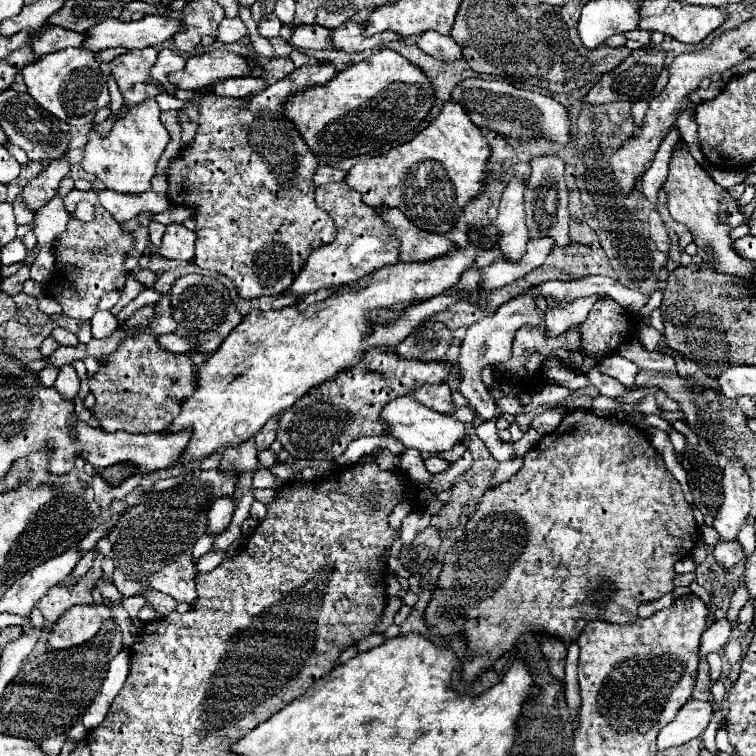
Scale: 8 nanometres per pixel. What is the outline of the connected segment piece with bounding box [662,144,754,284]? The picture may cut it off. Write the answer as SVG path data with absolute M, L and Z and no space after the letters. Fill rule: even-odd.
M680 144L680 150L672 156L670 160L670 172L668 178L662 186L668 194L668 210L670 216L682 224L688 226L688 230L692 232L694 244L698 246L698 256L714 270L720 274L732 274L732 276L740 276L746 282L754 284L754 262L742 258L736 250L734 250L734 240L730 238L730 232L746 222L746 216L742 214L740 206L736 204L727 190L716 184L710 174L692 158L692 154L688 152L686 144ZM720 206L726 206L726 214L724 220L720 220Z

